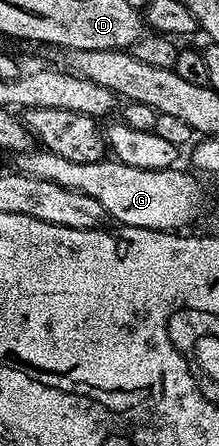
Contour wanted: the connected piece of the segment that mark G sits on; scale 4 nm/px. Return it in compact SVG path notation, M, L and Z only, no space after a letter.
M42 148L21 152L17 161L20 174L28 174L37 180L53 180L55 184L61 184L61 188L93 196L93 200L101 204L104 215L108 219L116 218L114 221L121 226L179 232L190 227L187 225L203 210L203 186L190 169L133 168L133 164L110 157L93 164L73 164L73 160L65 160Z

